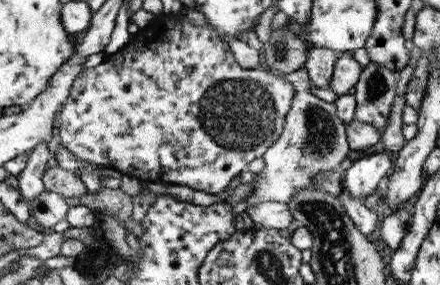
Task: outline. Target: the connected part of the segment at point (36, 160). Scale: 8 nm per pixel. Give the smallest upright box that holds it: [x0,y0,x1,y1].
[17,143,51,203]

